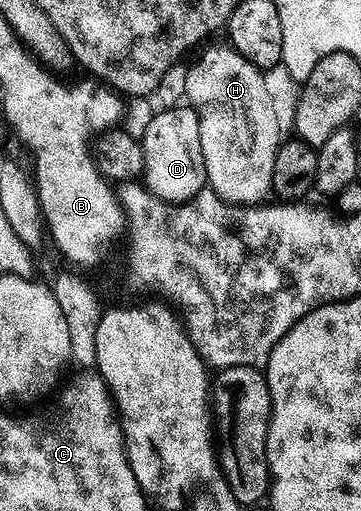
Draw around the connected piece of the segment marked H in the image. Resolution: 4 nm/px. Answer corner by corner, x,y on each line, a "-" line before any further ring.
229,46
223,48
212,48
202,56
199,64
194,64
186,72
186,96
189,107
194,109
198,116
198,125
200,126
200,150
204,154
204,166
206,167
206,184
216,193
216,195
228,204
240,204
243,206
258,206
269,197
272,192
272,166
276,162
276,150
284,133
278,125
278,112
274,109
274,100
270,97
270,88
266,85
263,69
257,68
252,62
248,62
241,54
235,52

